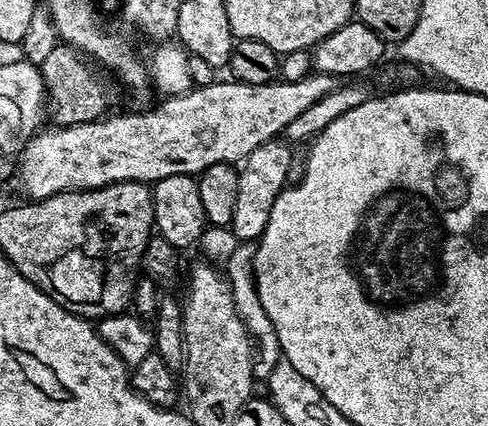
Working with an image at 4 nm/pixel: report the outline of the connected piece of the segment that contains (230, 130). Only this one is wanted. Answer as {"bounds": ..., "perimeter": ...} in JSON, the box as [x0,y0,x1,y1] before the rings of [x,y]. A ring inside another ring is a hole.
{"bounds":[18,74,338,202],"perimeter":[[[319,74],[311,75],[304,76],[301,80],[281,79],[279,82],[270,84],[242,84],[239,82],[221,84],[221,82],[215,82],[204,87],[193,87],[191,91],[183,93],[180,96],[168,96],[167,98],[161,99],[161,104],[150,112],[128,112],[125,116],[112,116],[113,114],[108,114],[101,119],[90,120],[86,124],[66,124],[63,126],[49,127],[49,132],[41,131],[39,134],[33,136],[18,157],[19,167],[21,169],[24,167],[24,192],[28,195],[25,197],[29,201],[35,202],[50,198],[59,192],[83,192],[85,188],[101,188],[107,184],[117,184],[118,182],[126,182],[127,180],[155,182],[162,178],[170,178],[171,176],[196,176],[215,164],[232,164],[233,162],[243,161],[245,156],[249,156],[251,152],[258,150],[258,146],[262,146],[262,142],[277,139],[281,133],[288,129],[290,122],[294,122],[294,118],[298,118],[298,114],[303,114],[306,110],[310,110],[310,106],[314,106],[314,102],[326,98],[326,94],[330,94],[338,87],[337,77],[322,76]]]}

